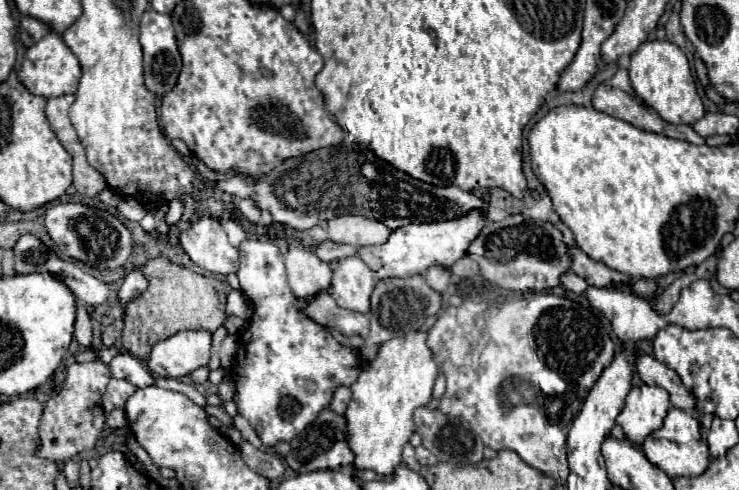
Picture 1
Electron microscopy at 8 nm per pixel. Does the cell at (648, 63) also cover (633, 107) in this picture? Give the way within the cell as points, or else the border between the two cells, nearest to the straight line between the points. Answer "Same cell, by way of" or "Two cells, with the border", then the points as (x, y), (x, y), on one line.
Two cells, with the border (626, 66), (635, 94), (649, 108), (653, 108), (669, 124), (692, 126)

